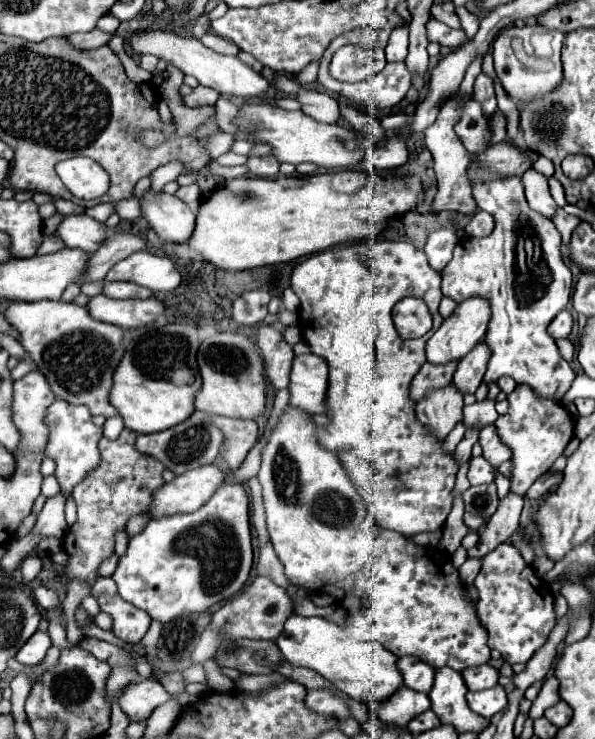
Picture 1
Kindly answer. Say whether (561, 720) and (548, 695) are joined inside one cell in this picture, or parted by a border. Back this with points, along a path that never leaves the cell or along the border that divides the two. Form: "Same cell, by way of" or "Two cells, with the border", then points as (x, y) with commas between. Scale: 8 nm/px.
Two cells, with the border (544, 716), (546, 709), (549, 709), (550, 707), (552, 707), (552, 705), (555, 705), (558, 701), (561, 700)

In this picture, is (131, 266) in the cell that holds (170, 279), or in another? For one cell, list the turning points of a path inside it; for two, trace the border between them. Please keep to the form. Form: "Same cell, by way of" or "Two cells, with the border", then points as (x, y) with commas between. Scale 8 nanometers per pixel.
Same cell, by way of (150, 267)

